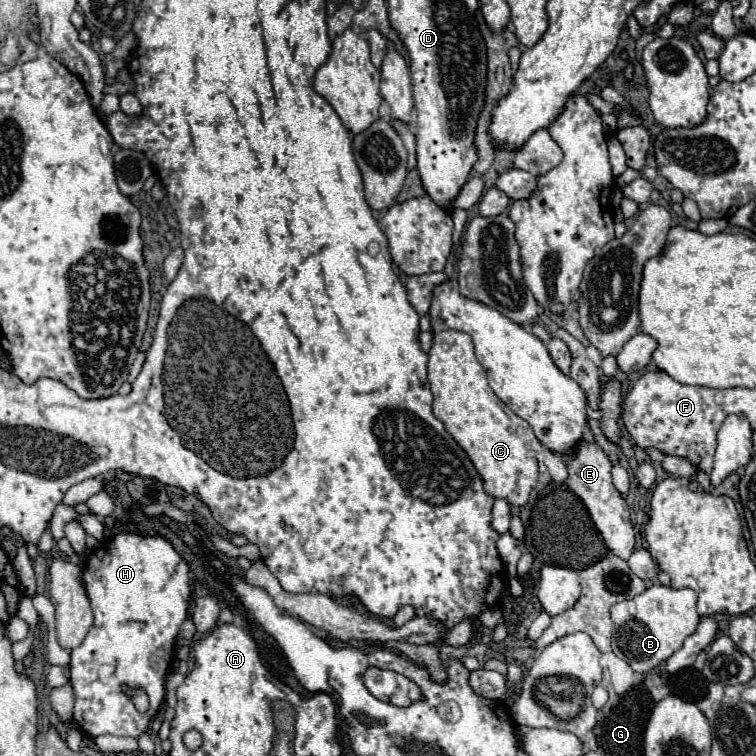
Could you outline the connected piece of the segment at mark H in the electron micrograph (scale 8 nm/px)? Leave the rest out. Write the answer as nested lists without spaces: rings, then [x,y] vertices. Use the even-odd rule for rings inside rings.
[[[121,532],[113,540],[97,548],[83,568],[83,582],[87,596],[91,600],[95,622],[83,640],[83,644],[71,650],[71,688],[75,692],[73,720],[81,722],[81,730],[89,736],[115,734],[139,738],[149,730],[153,716],[157,714],[165,696],[165,676],[173,658],[175,638],[181,624],[189,618],[189,566],[175,552],[171,542],[161,534],[143,536],[137,532]],[[123,684],[131,688],[141,688],[149,696],[149,710],[139,714],[131,702],[131,696],[121,690]]]

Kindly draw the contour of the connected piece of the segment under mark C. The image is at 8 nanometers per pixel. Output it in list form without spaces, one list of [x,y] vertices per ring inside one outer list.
[[[457,330],[437,332],[429,350],[427,374],[433,392],[433,414],[467,452],[483,478],[485,490],[495,498],[505,498],[511,506],[527,504],[529,492],[537,484],[537,452],[541,444],[531,426],[509,412],[487,384],[487,374],[475,358],[469,334]]]

